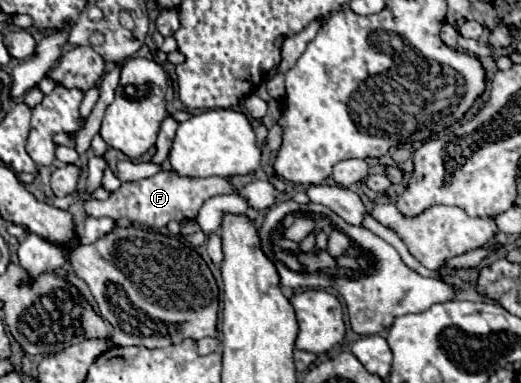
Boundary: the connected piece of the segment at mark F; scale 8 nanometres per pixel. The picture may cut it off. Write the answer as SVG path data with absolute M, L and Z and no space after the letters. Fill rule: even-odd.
M158 172L152 178L144 178L138 182L124 182L120 190L112 192L112 196L104 202L100 200L86 200L84 208L90 216L110 216L116 218L118 226L130 226L130 224L140 224L150 230L160 230L162 226L168 224L168 220L192 220L196 218L200 206L204 200L216 194L232 194L232 186L228 178L212 176L212 178L186 178L178 176L176 172Z

